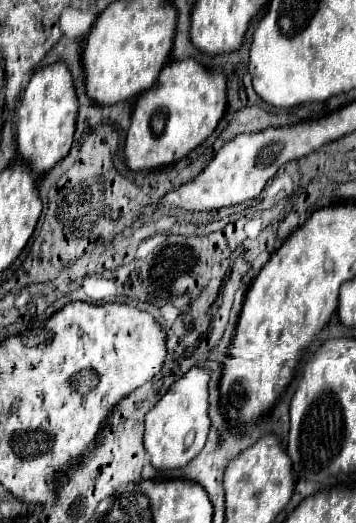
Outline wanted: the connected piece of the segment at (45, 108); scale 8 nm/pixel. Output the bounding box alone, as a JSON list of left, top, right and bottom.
[17,63,77,177]

